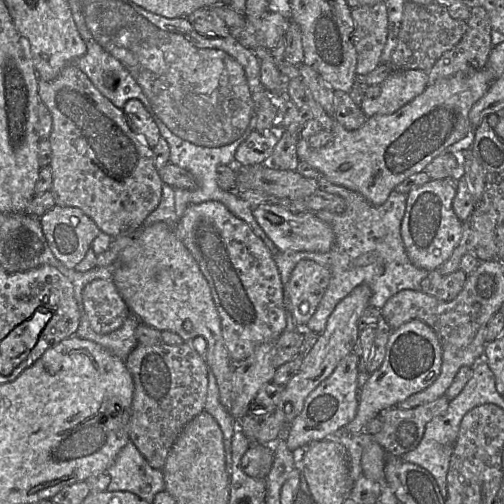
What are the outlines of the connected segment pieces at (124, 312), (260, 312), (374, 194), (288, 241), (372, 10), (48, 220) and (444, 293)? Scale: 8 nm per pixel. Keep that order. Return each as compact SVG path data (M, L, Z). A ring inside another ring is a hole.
M112 280L91 281L84 287L82 298L91 328L98 334L117 330L131 313Z
M206 201L187 207L174 226L177 236L190 251L208 281L217 307L225 347L233 364L248 358L261 344L278 337L288 328L284 304L284 286L273 255L251 227L233 215L218 201Z
M487 67L482 68L475 73L457 73L454 76L447 77L436 81L433 84L428 84L425 90L414 98L412 101L401 107L399 110L392 114L386 115L374 115L366 119L365 123L358 129L347 130L334 118L334 106L333 106L333 139L325 147L312 148L309 146L307 140L298 138L296 145L297 156L300 161L306 162L320 173L322 173L330 182L338 186L343 186L349 190L355 191L362 195L369 203L374 206L382 205L394 188L403 182L407 177L412 174L419 173L425 170L425 167L438 155L447 151L448 149L457 149L461 147L471 135L471 125L469 121L469 112L473 105L486 93L491 85L491 75Z
M270 203L253 208L252 214L268 238L281 252L308 251L325 253L334 244L335 235L331 226L319 219L315 212L293 213L278 203Z
M386 3L354 7L351 16L354 23L352 41L357 53L356 74L363 77L381 63L388 36Z
M55 205L39 221L49 248L69 269L84 259L101 232L95 222L76 207Z
M461 269L447 275L433 270L422 280L420 291L442 301L451 301L462 290L466 277L466 273Z

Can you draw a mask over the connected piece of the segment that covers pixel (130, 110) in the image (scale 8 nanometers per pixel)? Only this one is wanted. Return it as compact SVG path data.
M138 99L128 100L122 108L131 130L153 149L160 139L159 129Z

